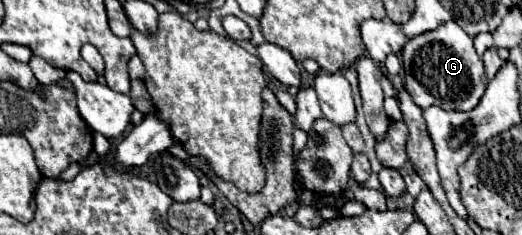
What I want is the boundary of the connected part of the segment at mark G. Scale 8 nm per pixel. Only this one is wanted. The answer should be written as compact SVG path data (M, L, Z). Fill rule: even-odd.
M452 20L408 40L402 50L402 62L406 90L422 110L430 106L442 110L472 110L488 86L484 64L474 50L472 38Z

